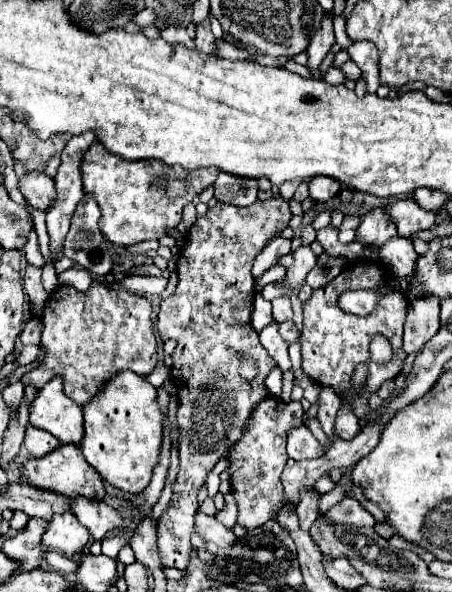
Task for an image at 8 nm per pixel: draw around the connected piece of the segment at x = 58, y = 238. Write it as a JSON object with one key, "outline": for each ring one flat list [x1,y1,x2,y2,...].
{"outline":[[84,132,82,136,74,136,62,152,62,162,58,166,58,174,54,176,56,200,46,210,46,226,48,226,48,236,50,236,52,258,54,258,54,250,62,248,64,236,70,226,70,218,82,200,80,160,92,142,94,142,94,134]]}

